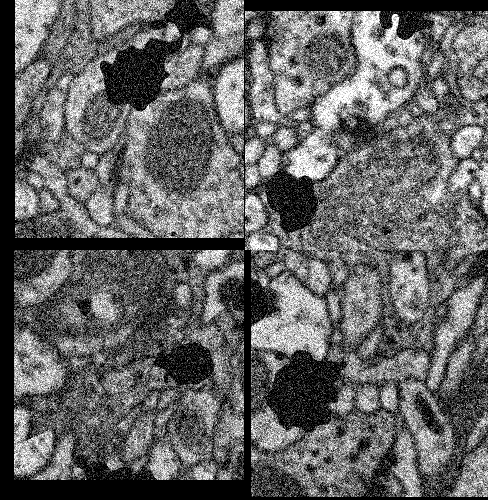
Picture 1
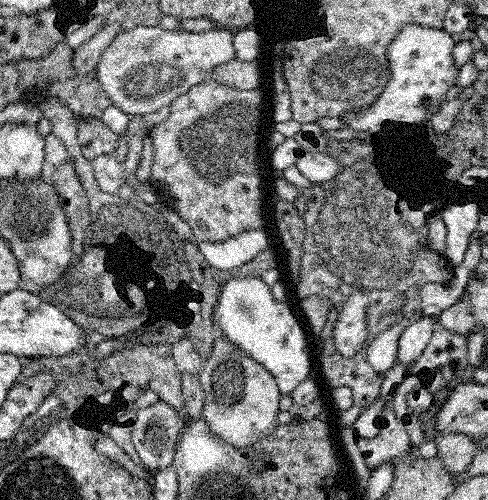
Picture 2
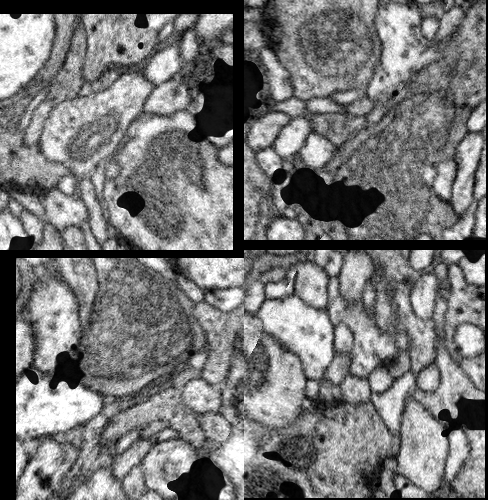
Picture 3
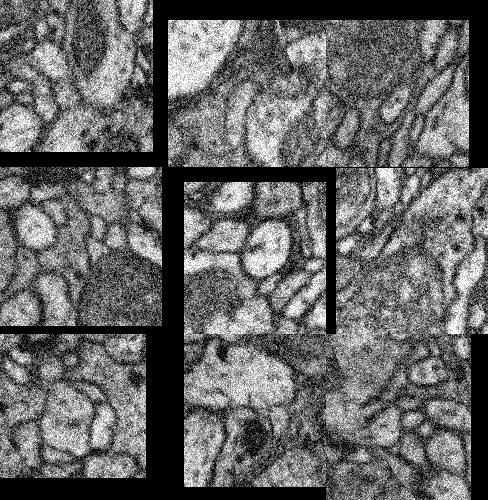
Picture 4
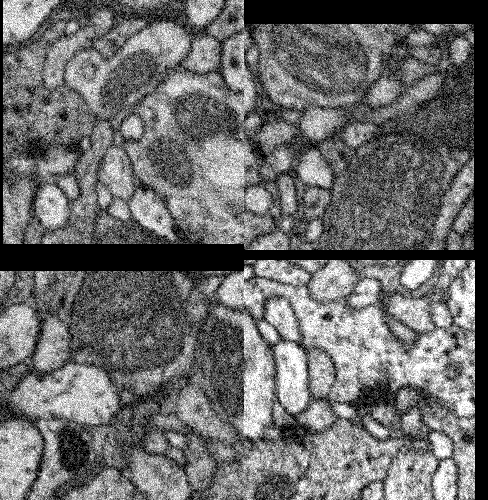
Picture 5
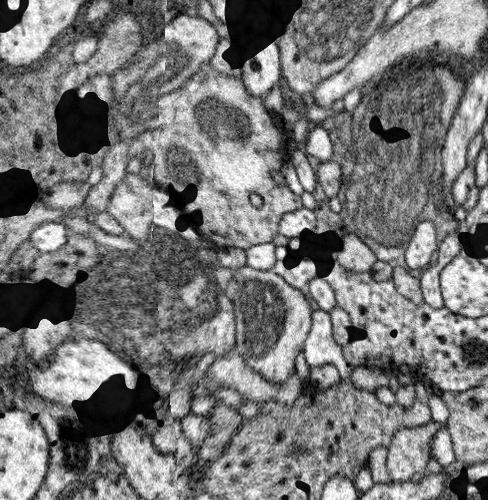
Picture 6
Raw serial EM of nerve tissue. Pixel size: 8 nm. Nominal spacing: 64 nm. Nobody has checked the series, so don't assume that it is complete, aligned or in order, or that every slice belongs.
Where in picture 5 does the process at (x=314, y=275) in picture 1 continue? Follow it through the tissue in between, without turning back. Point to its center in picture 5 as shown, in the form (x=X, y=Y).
(x=278, y=312)

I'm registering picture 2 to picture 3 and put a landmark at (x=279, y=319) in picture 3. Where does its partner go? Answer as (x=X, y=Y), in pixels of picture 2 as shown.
(x=266, y=331)

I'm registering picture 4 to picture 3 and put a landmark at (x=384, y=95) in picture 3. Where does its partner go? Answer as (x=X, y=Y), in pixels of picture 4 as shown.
(x=378, y=230)

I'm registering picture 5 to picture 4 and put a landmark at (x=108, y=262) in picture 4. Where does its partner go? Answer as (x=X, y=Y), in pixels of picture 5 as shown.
(x=108, y=235)

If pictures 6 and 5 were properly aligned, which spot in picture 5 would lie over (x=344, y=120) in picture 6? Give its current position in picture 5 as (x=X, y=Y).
(x=341, y=153)

